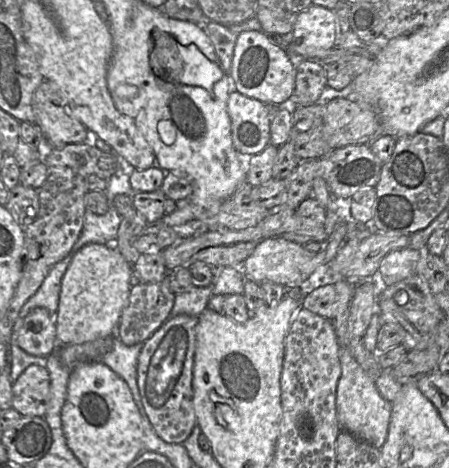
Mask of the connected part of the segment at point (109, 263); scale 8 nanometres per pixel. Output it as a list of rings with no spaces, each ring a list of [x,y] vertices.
[[[90,243],[80,248],[61,282],[59,306],[54,316],[58,343],[83,344],[116,336],[133,284],[134,269],[114,246]]]

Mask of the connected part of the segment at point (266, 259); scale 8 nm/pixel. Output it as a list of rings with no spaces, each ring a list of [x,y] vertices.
[[[272,237],[260,241],[240,269],[247,278],[259,284],[272,282],[283,286],[302,285],[324,263],[325,257],[326,248],[314,254],[307,251],[304,245],[282,237]]]

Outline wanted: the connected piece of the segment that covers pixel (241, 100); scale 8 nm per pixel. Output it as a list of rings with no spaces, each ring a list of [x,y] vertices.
[[[233,89],[228,97],[227,111],[233,146],[238,154],[253,156],[270,144],[271,119],[263,102]]]

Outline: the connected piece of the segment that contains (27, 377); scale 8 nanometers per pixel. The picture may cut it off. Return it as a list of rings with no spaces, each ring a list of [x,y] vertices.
[[[37,364],[28,366],[13,383],[12,394],[12,408],[21,416],[44,417],[50,400],[47,368]]]

